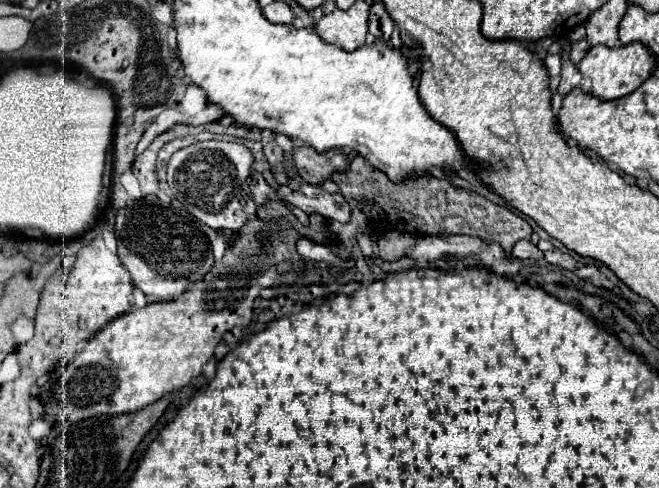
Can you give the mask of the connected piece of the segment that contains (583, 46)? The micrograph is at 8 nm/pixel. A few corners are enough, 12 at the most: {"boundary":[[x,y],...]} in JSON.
{"boundary":[[586,38],[572,43],[570,59],[578,64],[590,49]]}

